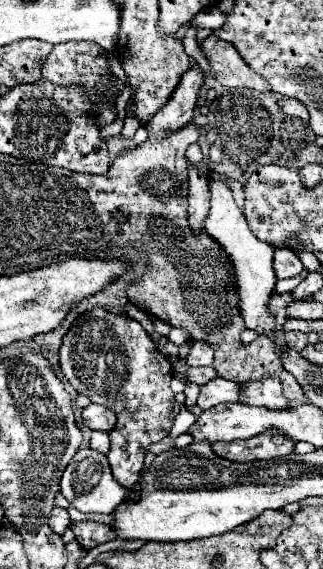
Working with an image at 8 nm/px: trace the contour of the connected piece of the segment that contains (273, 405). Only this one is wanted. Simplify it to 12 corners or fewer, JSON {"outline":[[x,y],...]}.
{"outline":[[278,376],[240,384],[239,402],[278,410],[290,408]]}

